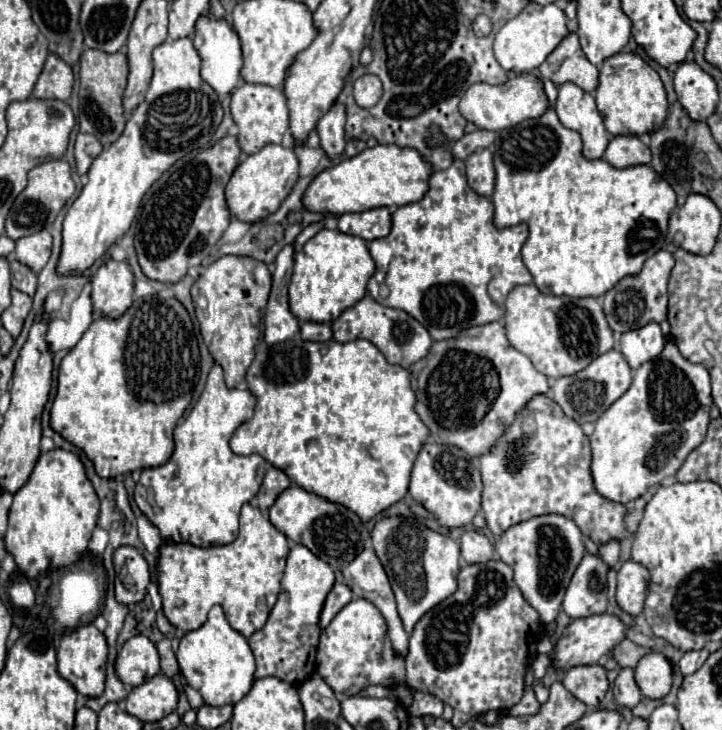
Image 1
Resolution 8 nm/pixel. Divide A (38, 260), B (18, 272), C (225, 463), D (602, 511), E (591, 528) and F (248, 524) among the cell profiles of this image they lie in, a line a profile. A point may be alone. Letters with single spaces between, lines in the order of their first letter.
A
B
C
D E
F

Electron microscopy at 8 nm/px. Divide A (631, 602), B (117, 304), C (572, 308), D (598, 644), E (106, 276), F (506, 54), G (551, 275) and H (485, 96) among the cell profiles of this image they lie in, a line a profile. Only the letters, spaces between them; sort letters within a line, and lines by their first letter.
A
B E
C
D
F
G
H

